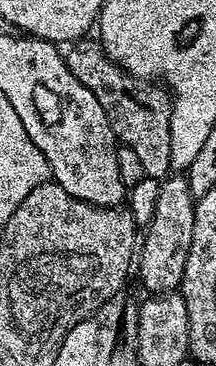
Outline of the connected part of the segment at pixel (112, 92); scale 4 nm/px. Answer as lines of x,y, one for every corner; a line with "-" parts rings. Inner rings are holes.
83,38
71,43
65,49
64,55
68,70
72,70
72,74
76,74
76,78
80,78
80,82
84,82
84,86
88,86
88,90
92,90
92,94
96,94
96,102
100,102
100,106
104,106
104,110
108,114
108,122
114,131
115,141
121,147
131,148
135,151
140,157
140,162
144,165
147,177
165,178
171,175
172,122
170,121
170,102
172,97
169,91
155,83
136,80
133,76
128,75
119,64
108,58
108,54
97,39

